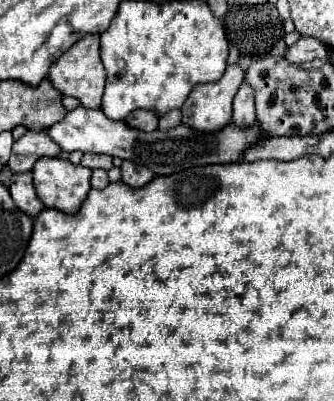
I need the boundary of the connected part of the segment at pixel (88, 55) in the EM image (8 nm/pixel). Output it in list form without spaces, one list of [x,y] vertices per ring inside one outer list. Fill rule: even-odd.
[[[86,35],[78,43],[74,43],[74,47],[70,47],[70,51],[66,51],[50,67],[50,73],[48,73],[50,83],[62,95],[76,97],[80,101],[80,105],[88,107],[88,109],[100,109],[100,101],[102,101],[102,95],[104,95],[104,85],[106,85],[106,71],[104,71],[104,65],[100,61],[98,49],[100,49],[98,35]]]

